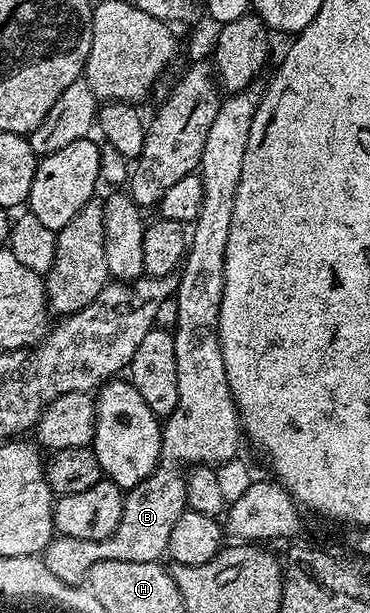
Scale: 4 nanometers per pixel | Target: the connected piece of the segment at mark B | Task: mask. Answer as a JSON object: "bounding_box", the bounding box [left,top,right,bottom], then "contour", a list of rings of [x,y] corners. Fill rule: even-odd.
{"bounding_box":[43,82,265,586],"contour":[[[253,82],[248,86],[240,88],[238,92],[226,95],[219,106],[219,114],[215,114],[215,122],[211,122],[211,131],[207,134],[207,143],[203,145],[203,158],[201,159],[201,167],[199,175],[203,182],[203,202],[196,220],[191,225],[191,239],[187,244],[187,251],[184,261],[179,269],[177,276],[177,290],[175,299],[179,306],[179,318],[177,319],[176,328],[172,329],[173,341],[175,342],[175,374],[177,375],[177,385],[179,386],[179,402],[175,406],[172,414],[164,417],[163,427],[161,430],[161,463],[157,469],[151,473],[143,482],[139,482],[139,486],[128,489],[125,492],[125,501],[123,502],[123,518],[119,518],[119,526],[115,530],[115,534],[111,534],[102,540],[84,540],[83,538],[67,538],[66,536],[57,536],[52,542],[45,547],[43,559],[47,570],[51,570],[51,574],[55,574],[60,581],[67,584],[81,586],[88,581],[91,566],[95,566],[95,562],[151,562],[158,563],[168,553],[169,543],[171,542],[171,530],[175,530],[175,522],[179,522],[179,518],[187,510],[187,490],[185,489],[185,477],[187,469],[190,466],[216,466],[234,459],[238,455],[237,447],[243,441],[243,429],[241,427],[241,415],[237,412],[237,403],[233,401],[231,394],[231,386],[227,382],[227,366],[223,366],[223,350],[219,342],[219,334],[217,333],[217,323],[219,322],[219,306],[223,302],[223,262],[225,261],[225,247],[227,246],[227,234],[231,232],[231,214],[235,210],[235,194],[239,190],[239,182],[243,174],[243,154],[247,154],[247,138],[251,138],[251,122],[255,118],[255,110],[259,110],[259,102],[261,96],[265,93],[265,84],[261,82]]]}

